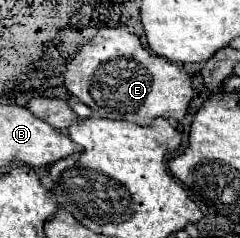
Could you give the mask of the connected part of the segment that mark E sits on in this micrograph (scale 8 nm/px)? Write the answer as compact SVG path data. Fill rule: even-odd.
M109 26L99 28L97 34L87 44L79 46L79 52L65 66L65 88L69 90L69 94L77 96L83 104L87 104L95 116L127 120L127 122L135 122L135 124L149 124L157 116L181 120L185 116L191 96L193 96L191 80L185 70L181 70L171 60L145 50L141 46L139 38L131 32L127 32L125 28L109 28Z

